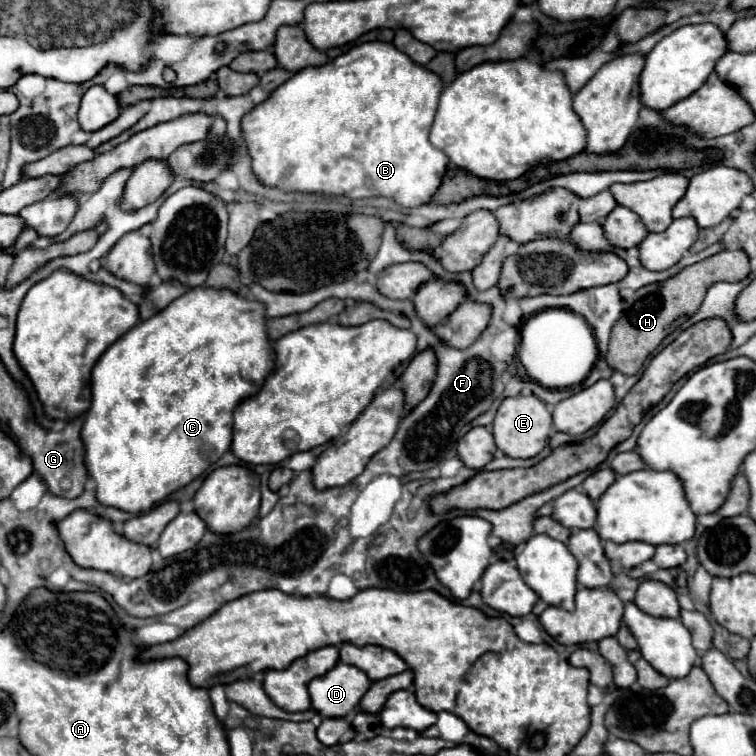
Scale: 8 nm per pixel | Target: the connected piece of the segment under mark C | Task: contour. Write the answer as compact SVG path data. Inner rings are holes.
M213 288L187 290L181 298L173 300L165 310L161 310L155 316L151 316L149 320L133 326L111 348L107 348L107 352L97 360L93 374L91 374L91 408L85 412L83 426L81 426L81 442L85 446L83 462L87 468L87 474L95 480L95 496L97 496L99 504L113 506L113 508L119 508L129 514L141 514L141 512L151 510L155 504L163 502L175 490L193 482L197 476L201 476L231 446L233 428L229 428L229 414L233 414L233 408L241 400L253 396L261 388L261 384L263 384L265 376L271 372L271 368L273 368L273 348L271 348L271 342L269 342L267 330L265 330L263 304L241 298L241 296L233 294L231 290L213 290Z

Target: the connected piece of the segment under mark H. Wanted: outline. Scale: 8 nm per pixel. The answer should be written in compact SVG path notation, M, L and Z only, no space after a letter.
M723 250L715 256L709 256L703 262L697 262L693 266L683 268L673 278L659 282L659 284L647 284L639 288L633 296L633 304L627 308L627 312L617 320L617 324L611 330L611 342L607 352L607 364L611 370L617 370L625 376L637 374L647 356L661 344L661 340L671 334L677 328L677 322L685 316L693 316L703 296L707 294L707 288L715 282L739 282L749 276L749 258L743 250Z

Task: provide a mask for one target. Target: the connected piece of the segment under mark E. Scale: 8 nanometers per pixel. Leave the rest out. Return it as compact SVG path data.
M515 396L501 402L493 420L493 438L503 454L511 458L533 458L547 446L551 428L551 412L537 396Z

